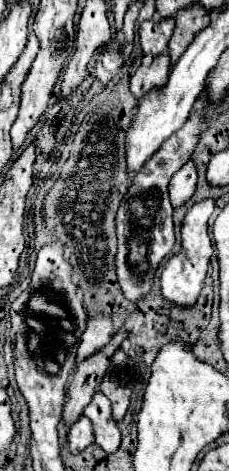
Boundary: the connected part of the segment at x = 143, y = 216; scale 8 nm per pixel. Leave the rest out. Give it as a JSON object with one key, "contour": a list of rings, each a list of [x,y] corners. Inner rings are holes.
{"contour":[[[198,97],[190,119],[186,125],[176,131],[168,141],[164,141],[164,147],[152,159],[142,167],[142,171],[132,181],[128,193],[122,199],[122,205],[116,215],[116,231],[118,231],[118,255],[116,255],[116,273],[118,283],[126,295],[128,301],[136,303],[140,301],[152,287],[154,273],[160,265],[160,261],[170,255],[174,247],[174,225],[172,225],[172,205],[168,201],[168,183],[170,177],[192,157],[192,151],[200,139],[200,133],[204,129],[204,107],[208,105],[206,97]]]}

